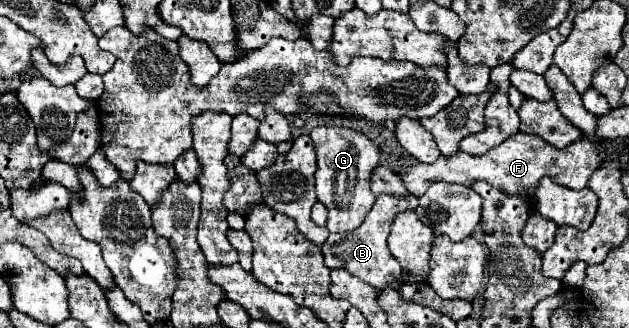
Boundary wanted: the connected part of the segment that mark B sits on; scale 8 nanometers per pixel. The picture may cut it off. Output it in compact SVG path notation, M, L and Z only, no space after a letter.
M387 194L377 196L373 208L369 210L365 222L353 230L353 232L341 232L341 234L329 234L329 238L323 244L323 256L325 256L325 266L327 268L343 268L347 272L351 272L353 276L357 276L359 280L375 286L377 290L385 290L385 288L393 288L399 290L403 280L401 280L401 268L397 264L397 260L391 256L391 252L387 250L387 236L389 236L389 226L393 222L393 218L403 212L403 210L411 210L417 208L417 198L409 196L409 198L393 198Z

